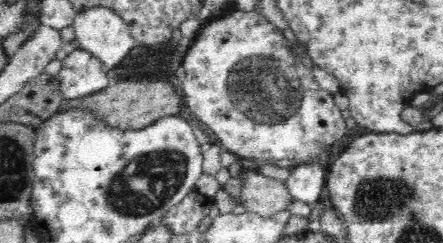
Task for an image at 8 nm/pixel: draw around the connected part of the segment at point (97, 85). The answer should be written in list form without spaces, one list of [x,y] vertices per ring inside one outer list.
[[[78,48],[62,60],[62,70],[58,75],[59,91],[65,101],[81,99],[109,86],[107,78],[102,64]]]

